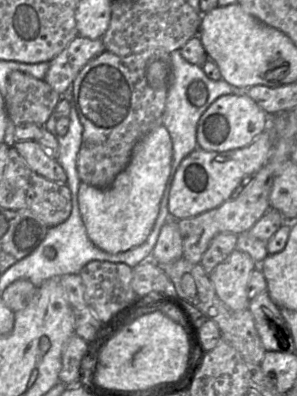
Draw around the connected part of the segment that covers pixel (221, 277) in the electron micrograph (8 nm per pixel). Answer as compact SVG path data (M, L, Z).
M236 249L209 274L217 295L229 308L248 309L247 285L257 267L247 253Z

